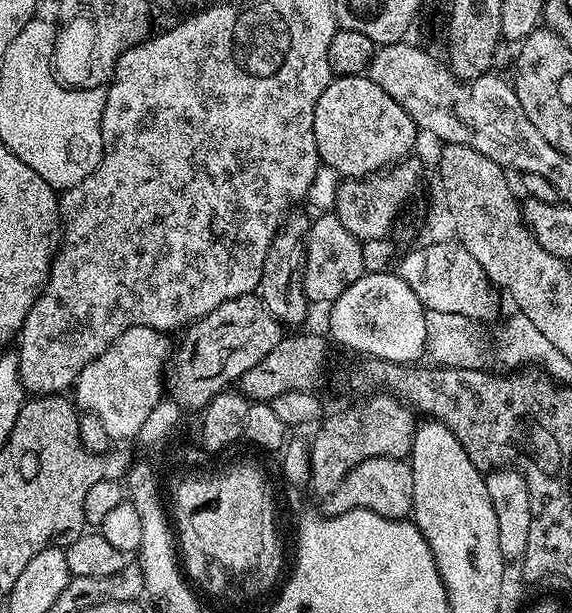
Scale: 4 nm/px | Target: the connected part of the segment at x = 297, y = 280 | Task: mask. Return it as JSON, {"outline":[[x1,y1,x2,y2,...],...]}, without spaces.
{"outline":[[292,210,279,224,279,231,269,245,269,253,265,253,265,265,261,269,261,281,257,288,259,299,265,309,277,319,280,324,295,329,298,323,307,319,309,304,303,292,303,266,307,256,307,230,311,227,311,219,303,211]]}

